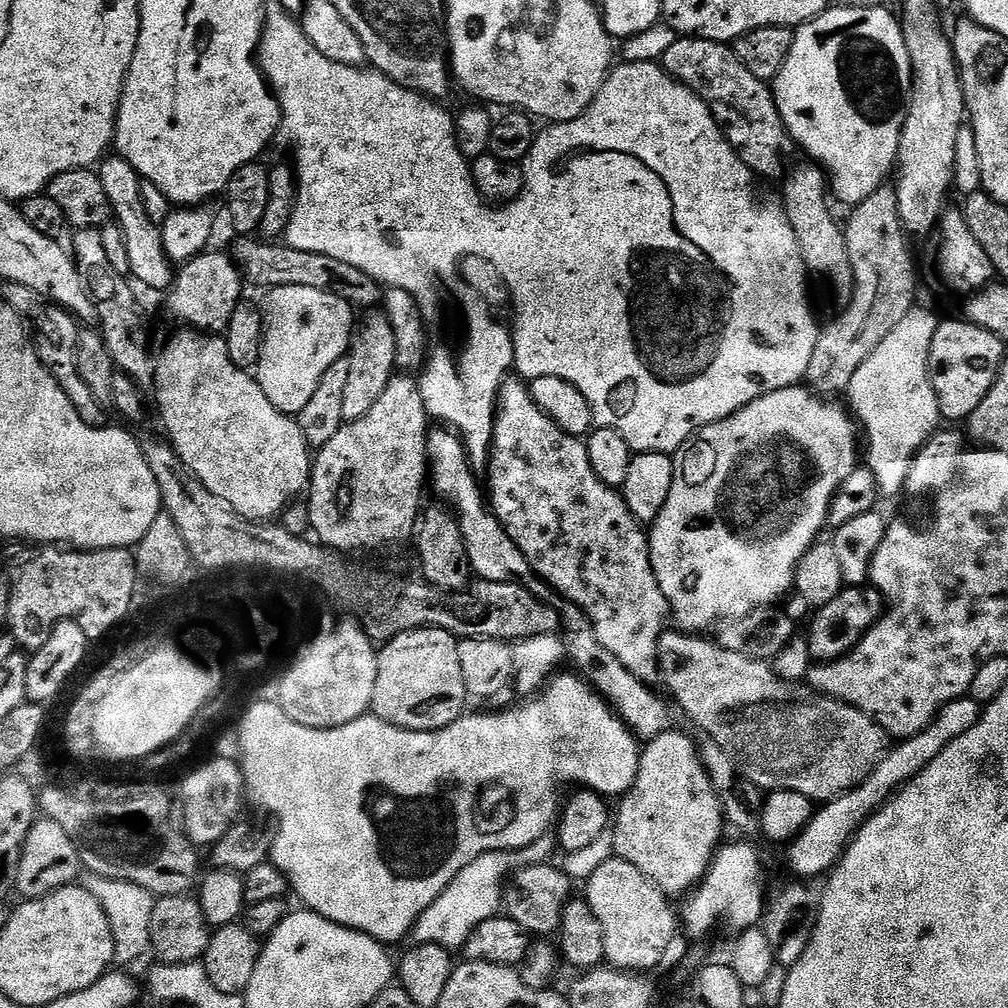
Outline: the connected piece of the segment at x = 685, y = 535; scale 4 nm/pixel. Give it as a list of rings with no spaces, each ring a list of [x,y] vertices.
[[[793,386],[790,388],[783,388],[782,390],[774,390],[773,392],[767,392],[764,396],[759,396],[754,402],[750,402],[746,406],[742,406],[742,410],[738,410],[734,414],[730,414],[726,418],[722,418],[717,424],[708,424],[705,428],[701,428],[684,443],[683,448],[679,448],[674,454],[672,465],[674,466],[674,482],[670,486],[670,498],[666,498],[666,506],[662,506],[662,514],[658,514],[658,518],[651,525],[650,528],[650,551],[652,554],[652,565],[654,566],[654,574],[658,578],[658,586],[662,586],[662,594],[666,594],[668,599],[668,606],[670,609],[671,619],[676,619],[675,627],[681,632],[687,632],[689,634],[704,634],[709,630],[715,629],[717,625],[726,620],[734,620],[738,616],[745,616],[750,614],[754,610],[759,608],[771,608],[779,605],[780,599],[783,598],[787,592],[793,591],[796,582],[796,567],[800,559],[804,557],[810,551],[813,544],[817,543],[821,539],[820,531],[823,530],[824,524],[829,523],[830,513],[832,510],[832,497],[836,495],[836,492],[842,486],[842,482],[846,482],[846,478],[850,478],[852,472],[857,471],[858,464],[856,464],[856,436],[858,440],[858,428],[854,423],[853,417],[850,415],[847,407],[839,408],[838,405],[832,404],[836,402],[829,402],[824,398],[817,398],[807,387]]]

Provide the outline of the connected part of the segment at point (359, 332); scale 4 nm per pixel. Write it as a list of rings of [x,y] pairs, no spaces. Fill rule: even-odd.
[[[368,310],[355,321],[352,340],[348,343],[346,358],[350,362],[350,374],[346,381],[346,391],[342,394],[342,414],[345,421],[362,418],[374,402],[386,390],[387,383],[397,371],[394,332],[383,310]]]

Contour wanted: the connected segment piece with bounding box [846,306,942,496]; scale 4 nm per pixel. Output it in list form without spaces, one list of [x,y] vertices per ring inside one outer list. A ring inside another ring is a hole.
[[[923,306],[913,308],[910,314],[906,314],[906,318],[902,318],[902,322],[898,322],[898,326],[894,326],[894,330],[890,330],[890,334],[886,334],[886,338],[882,338],[882,342],[872,351],[870,358],[866,358],[862,366],[858,366],[846,393],[847,399],[852,399],[850,408],[862,429],[863,439],[864,436],[868,439],[867,471],[874,477],[874,483],[883,495],[885,492],[888,496],[896,496],[905,489],[909,461],[906,456],[904,460],[904,444],[925,444],[936,435],[942,424],[938,400],[928,380],[928,354],[937,323],[938,317],[932,312],[927,312]]]

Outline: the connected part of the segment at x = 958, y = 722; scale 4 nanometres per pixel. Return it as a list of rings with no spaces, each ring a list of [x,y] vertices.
[[[971,698],[955,700],[946,705],[924,730],[901,739],[897,748],[889,747],[876,763],[875,770],[857,788],[850,789],[837,800],[827,801],[813,811],[808,825],[787,845],[789,866],[800,876],[823,877],[831,873],[865,820],[876,809],[884,807],[897,789],[915,778],[926,766],[930,766],[930,762],[934,762],[934,758],[938,758],[938,754],[942,754],[942,750],[946,750],[954,738],[962,738],[962,734],[966,734],[966,730],[978,722],[981,711],[982,706]]]

